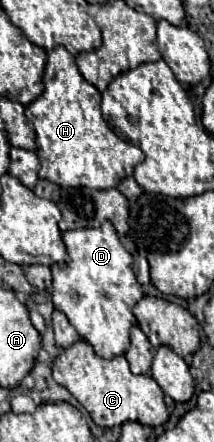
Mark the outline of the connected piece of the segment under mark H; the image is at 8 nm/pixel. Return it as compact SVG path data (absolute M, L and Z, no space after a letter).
M57 45L47 55L45 91L37 101L25 107L25 115L37 133L37 157L41 161L39 177L57 183L59 187L91 187L111 189L119 181L133 175L137 163L145 159L141 149L119 135L107 125L101 115L101 93L83 79L75 65L75 57Z

